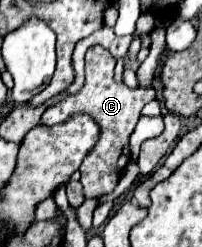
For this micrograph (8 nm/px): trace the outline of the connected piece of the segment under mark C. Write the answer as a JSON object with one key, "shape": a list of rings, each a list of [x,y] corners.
{"shape":[[[100,45],[90,47],[86,51],[86,83],[84,83],[84,87],[78,93],[66,97],[64,101],[48,107],[46,113],[42,115],[42,125],[46,126],[62,123],[76,113],[86,113],[98,123],[100,141],[96,143],[96,147],[88,153],[88,157],[80,165],[80,173],[82,173],[80,183],[84,185],[86,199],[98,199],[100,195],[114,191],[114,187],[118,185],[120,173],[124,171],[124,167],[130,161],[128,137],[134,131],[144,105],[156,97],[154,89],[146,89],[146,87],[130,89],[124,83],[116,83],[114,81],[114,65],[116,65],[116,59],[108,53],[108,49],[102,49]]]}

